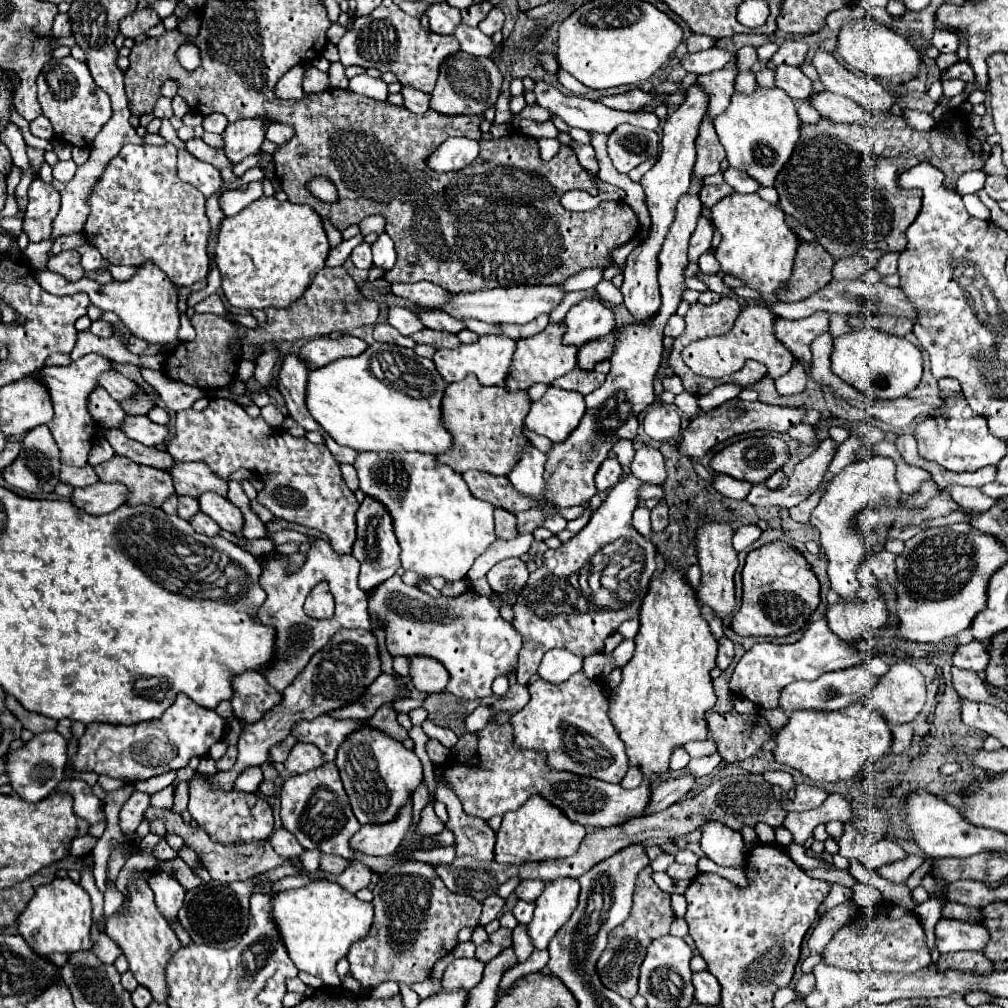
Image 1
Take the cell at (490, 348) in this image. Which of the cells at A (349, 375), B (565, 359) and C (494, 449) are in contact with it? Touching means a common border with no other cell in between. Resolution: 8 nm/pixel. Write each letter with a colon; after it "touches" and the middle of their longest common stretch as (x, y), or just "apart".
A: touches (438, 371)
B: touches (512, 362)
C: touches (477, 381)

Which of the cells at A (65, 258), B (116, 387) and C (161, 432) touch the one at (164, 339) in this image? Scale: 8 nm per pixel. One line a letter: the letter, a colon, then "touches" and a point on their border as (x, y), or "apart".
A: touches (64, 277)
B: apart
C: apart

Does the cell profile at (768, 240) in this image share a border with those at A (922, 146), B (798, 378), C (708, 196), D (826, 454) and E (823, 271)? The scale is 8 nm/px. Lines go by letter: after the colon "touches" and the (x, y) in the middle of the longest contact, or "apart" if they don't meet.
A: touches (782, 210)
B: apart
C: touches (722, 198)
D: apart
E: touches (791, 271)

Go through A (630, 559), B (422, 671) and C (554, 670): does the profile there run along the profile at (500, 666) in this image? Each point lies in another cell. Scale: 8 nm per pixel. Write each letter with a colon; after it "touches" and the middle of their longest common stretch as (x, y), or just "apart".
A: touches (522, 643)
B: touches (438, 662)
C: apart

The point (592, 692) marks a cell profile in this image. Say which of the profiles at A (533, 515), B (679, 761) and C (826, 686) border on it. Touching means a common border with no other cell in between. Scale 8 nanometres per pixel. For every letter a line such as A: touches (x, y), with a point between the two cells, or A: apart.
A: apart
B: apart
C: apart

